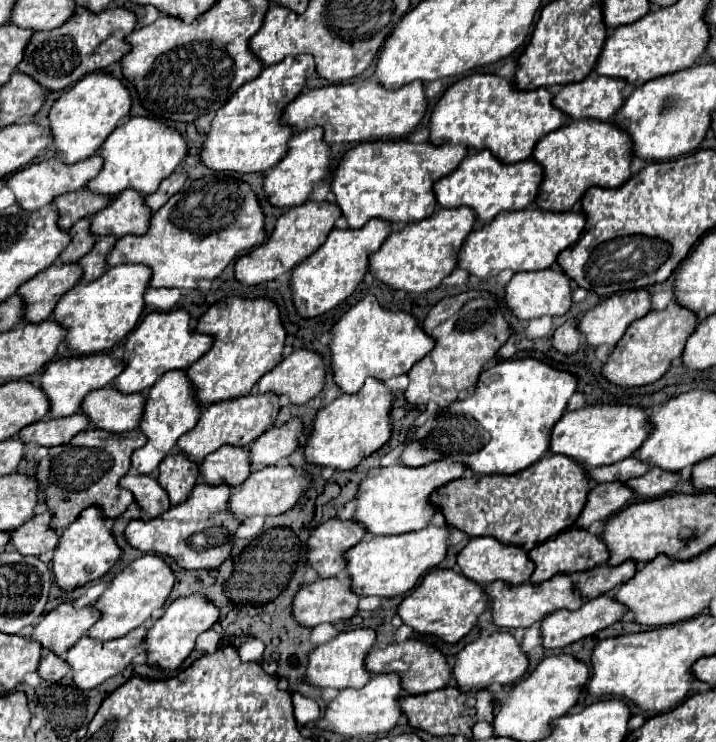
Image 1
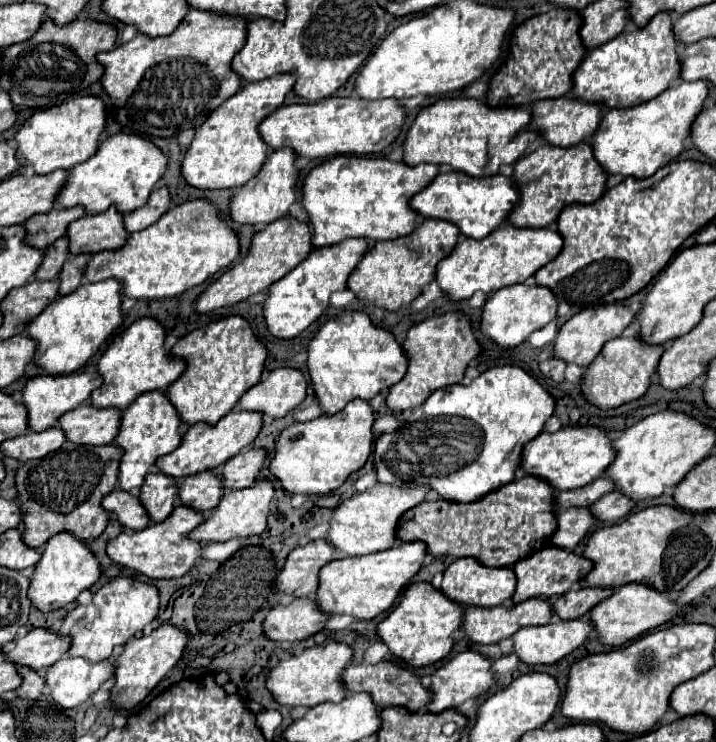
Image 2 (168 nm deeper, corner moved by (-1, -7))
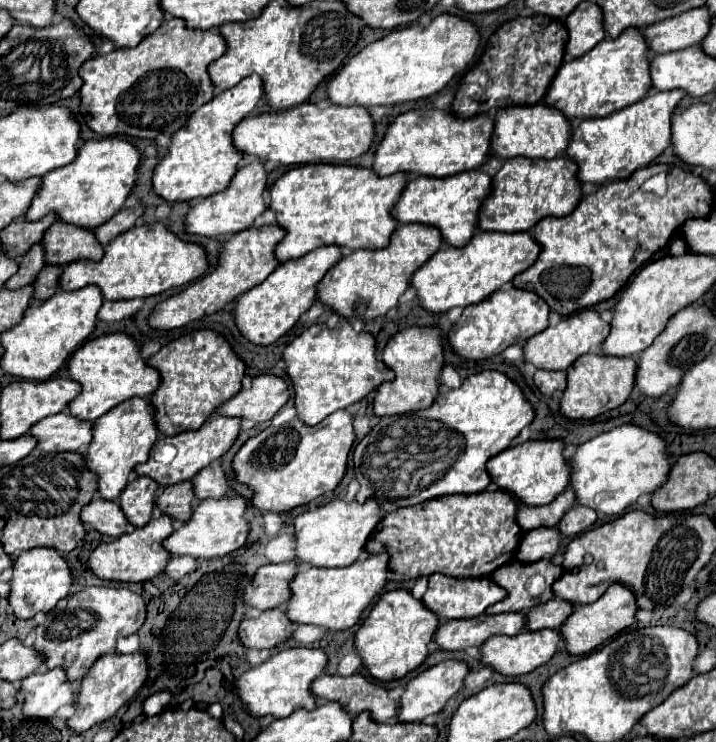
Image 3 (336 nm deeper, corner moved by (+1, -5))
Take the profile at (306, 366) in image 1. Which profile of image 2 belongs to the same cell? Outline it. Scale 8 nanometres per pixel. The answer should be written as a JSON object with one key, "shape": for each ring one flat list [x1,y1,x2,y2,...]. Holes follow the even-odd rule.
{"shape":[[275,369,269,373,269,377,257,385,253,385,237,403,239,409,243,411,259,411,263,415,269,417,285,417,287,413,291,413,303,399,307,397,307,381,303,377,301,371,297,369]]}

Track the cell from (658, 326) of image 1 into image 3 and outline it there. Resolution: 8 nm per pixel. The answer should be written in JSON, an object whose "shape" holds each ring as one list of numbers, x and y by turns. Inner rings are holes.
{"shape":[[587,353,567,369,567,389,561,399,561,413,569,419,591,419,609,409,621,407,635,387,637,361,633,357,611,357,603,353]]}

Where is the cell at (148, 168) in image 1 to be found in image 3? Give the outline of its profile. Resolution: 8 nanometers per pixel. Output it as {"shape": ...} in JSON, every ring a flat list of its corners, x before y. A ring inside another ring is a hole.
{"shape":[[103,137,103,139,85,141,73,163,43,175,41,189,35,195,25,217,29,221,37,221,43,215,55,211,59,219,65,223,95,229,107,223,117,211,123,209,129,193,137,185,139,163,141,163,141,153,137,151,135,145,131,145,125,139]]}

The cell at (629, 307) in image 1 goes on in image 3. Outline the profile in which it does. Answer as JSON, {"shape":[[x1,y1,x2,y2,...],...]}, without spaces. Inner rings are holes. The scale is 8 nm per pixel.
{"shape":[[585,309,579,313,573,313,569,317,563,317,559,325,547,327,545,331,537,333,525,343,525,361,533,363,539,369,551,369,551,371,567,371,581,355,589,351,597,351,605,337,609,335,611,323,605,323,599,315,599,311]]}

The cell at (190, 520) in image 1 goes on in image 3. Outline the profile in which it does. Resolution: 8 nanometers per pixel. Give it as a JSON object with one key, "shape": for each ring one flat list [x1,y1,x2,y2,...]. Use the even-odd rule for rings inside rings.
{"shape":[[161,515,159,519,151,519,143,529,133,529,131,533,125,533,117,539,105,541,99,547,93,549,89,557,89,565,95,575,101,579,113,579,113,581,149,581,159,575,163,575,169,559,173,557,169,551,165,551,163,541,173,533,173,517]]}

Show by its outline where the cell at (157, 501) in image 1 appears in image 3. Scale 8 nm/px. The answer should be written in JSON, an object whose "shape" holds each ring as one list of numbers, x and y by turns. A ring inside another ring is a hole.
{"shape":[[95,497,89,505,85,505,81,511,81,521,91,523,99,533,109,537,121,537,129,527,129,521,123,517,119,503,101,501,101,497]]}

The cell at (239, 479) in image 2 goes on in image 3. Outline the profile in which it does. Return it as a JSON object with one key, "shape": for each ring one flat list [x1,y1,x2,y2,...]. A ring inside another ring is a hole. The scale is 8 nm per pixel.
{"shape":[[213,463,193,477,193,489,199,499,221,499,229,491,229,481,231,477,223,471,223,465]]}

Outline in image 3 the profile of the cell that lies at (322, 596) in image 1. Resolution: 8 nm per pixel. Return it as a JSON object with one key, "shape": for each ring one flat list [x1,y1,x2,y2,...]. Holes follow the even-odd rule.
{"shape":[[275,607,271,611,263,611,255,619,241,621,239,639,249,649,269,649,269,647,285,643,293,635,295,627,297,625,293,625,285,617,285,609]]}

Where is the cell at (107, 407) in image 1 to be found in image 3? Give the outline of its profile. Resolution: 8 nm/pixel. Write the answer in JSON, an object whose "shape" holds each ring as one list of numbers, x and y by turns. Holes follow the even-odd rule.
{"shape":[[57,413,51,417,41,419,29,431,39,439,37,449,47,453,57,451,85,451,85,445,93,439,89,433,89,423,75,419,71,413]]}

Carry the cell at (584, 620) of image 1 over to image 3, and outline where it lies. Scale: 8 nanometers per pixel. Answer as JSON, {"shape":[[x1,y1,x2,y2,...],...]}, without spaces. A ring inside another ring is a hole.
{"shape":[[557,629,521,631,513,637,497,635,497,637,489,637,489,641,483,643,481,661,483,661,483,665,489,665,489,667,493,667,495,671,499,671,503,675,523,675,523,673,529,673,535,667,547,663,557,653,561,641,563,641,563,635]]}

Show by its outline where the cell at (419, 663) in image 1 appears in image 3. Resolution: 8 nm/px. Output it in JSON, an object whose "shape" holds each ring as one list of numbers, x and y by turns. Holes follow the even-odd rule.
{"shape":[[323,673,313,681,311,691,321,699,339,701,353,715,371,711,373,719,379,723,393,721,399,709,399,701,391,699,389,691,381,683,361,673,349,677]]}

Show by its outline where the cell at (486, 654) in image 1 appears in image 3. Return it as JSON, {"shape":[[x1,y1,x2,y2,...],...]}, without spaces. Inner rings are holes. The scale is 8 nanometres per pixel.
{"shape":[[455,659,443,661,443,663,435,665,435,667,429,667,429,669,423,671,423,673,419,673,417,677,413,677,413,679,407,683,407,689,405,689,403,697,399,699,399,703,401,703,399,707,401,707,401,709,399,709,399,713,397,713,397,719,399,719,399,721,415,723,415,721,423,721,425,717,429,717,429,715,433,715,433,713,439,713,439,711,447,705,447,701,461,691,467,673,469,673,467,663,465,663,465,661,455,661]]}

